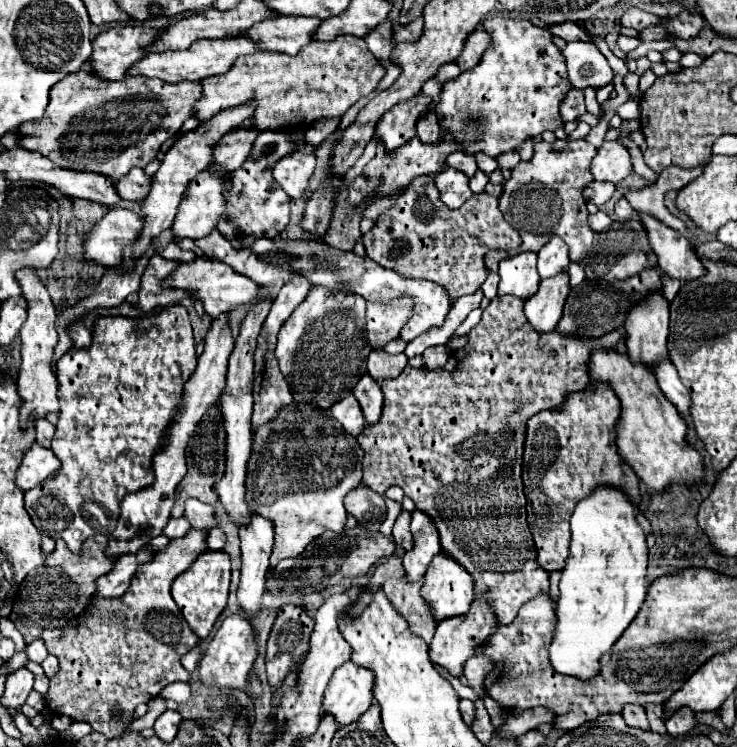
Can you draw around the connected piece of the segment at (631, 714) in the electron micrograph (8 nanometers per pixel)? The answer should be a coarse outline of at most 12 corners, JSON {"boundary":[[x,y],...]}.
{"boundary":[[625,705],[629,727],[651,731],[647,713],[639,705]]}

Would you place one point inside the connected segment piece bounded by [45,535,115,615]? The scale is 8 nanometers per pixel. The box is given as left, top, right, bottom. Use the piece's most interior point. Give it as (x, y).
(82, 570)

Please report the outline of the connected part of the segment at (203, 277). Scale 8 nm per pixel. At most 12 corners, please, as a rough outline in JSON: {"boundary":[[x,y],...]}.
{"boundary":[[197,257],[161,287],[183,289],[219,317],[257,299],[257,285],[229,265]]}

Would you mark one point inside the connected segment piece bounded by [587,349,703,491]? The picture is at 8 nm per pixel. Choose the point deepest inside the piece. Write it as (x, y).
(651, 434)

